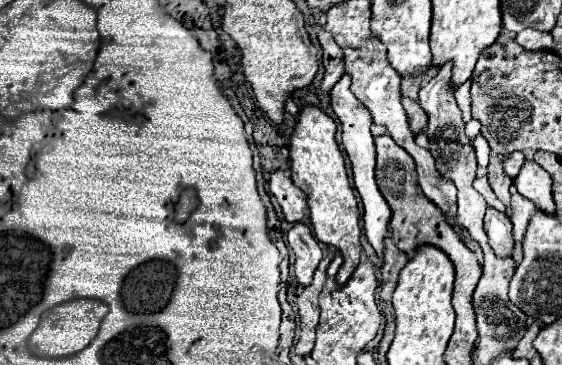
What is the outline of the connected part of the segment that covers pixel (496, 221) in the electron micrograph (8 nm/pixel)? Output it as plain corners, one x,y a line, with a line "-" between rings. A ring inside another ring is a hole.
489,207
485,213
485,231
487,231
489,245
493,247
495,255
497,257
511,257
513,235
511,235
509,217
505,213

